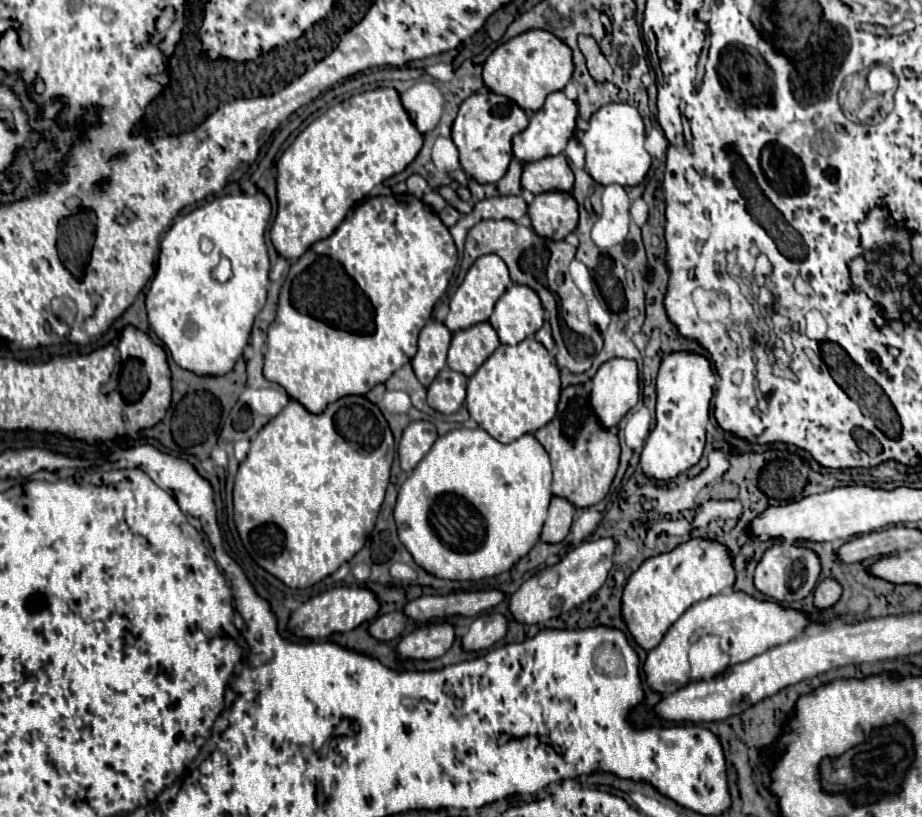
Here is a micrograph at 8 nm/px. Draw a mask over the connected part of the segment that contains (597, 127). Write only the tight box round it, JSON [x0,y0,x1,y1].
[582,102,652,186]

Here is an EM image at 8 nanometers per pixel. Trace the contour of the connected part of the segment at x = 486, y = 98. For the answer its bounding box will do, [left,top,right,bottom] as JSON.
[452,92,528,184]

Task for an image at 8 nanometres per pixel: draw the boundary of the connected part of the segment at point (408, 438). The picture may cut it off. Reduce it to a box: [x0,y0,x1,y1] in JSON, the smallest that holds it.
[398,422,438,472]

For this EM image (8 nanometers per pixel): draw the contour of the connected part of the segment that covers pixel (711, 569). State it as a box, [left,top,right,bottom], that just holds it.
[622,538,736,650]

